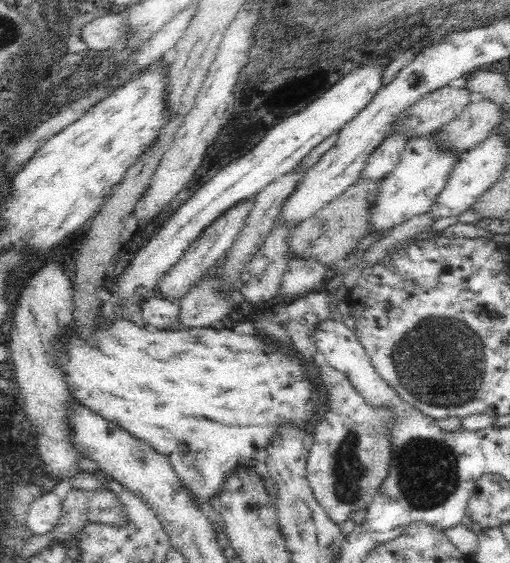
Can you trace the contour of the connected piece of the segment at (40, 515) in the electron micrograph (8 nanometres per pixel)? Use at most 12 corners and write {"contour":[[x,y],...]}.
{"contour":[[49,492],[29,506],[31,535],[53,531],[62,517],[61,498]]}

